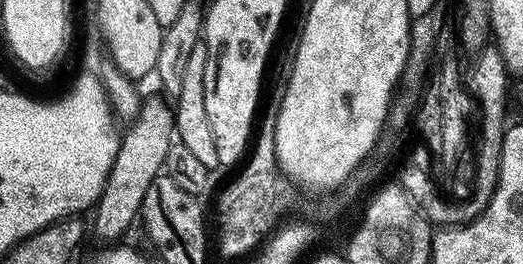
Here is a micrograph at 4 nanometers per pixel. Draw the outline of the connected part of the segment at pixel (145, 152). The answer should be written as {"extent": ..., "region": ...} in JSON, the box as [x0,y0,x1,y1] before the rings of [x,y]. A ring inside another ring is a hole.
{"extent":[92,95,176,244],"region":[[[161,95],[145,97],[140,114],[131,123],[121,139],[113,172],[106,182],[105,191],[95,209],[96,220],[92,228],[106,244],[119,243],[141,215],[144,200],[152,184],[165,171],[168,152],[176,140],[175,109]],[[159,96],[159,97],[158,97]]]}

